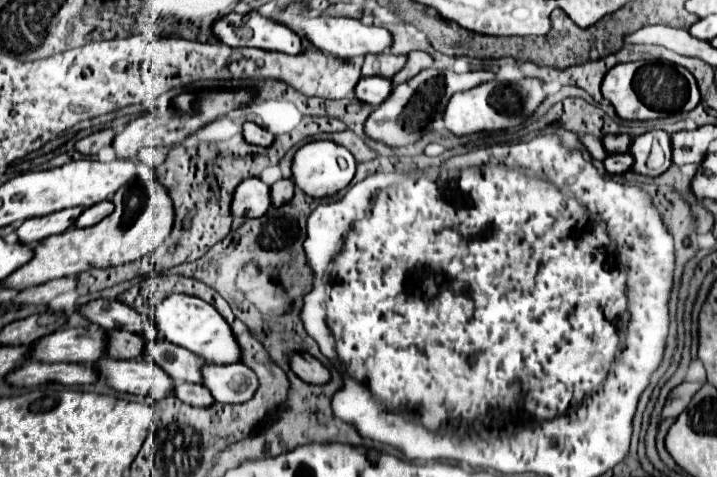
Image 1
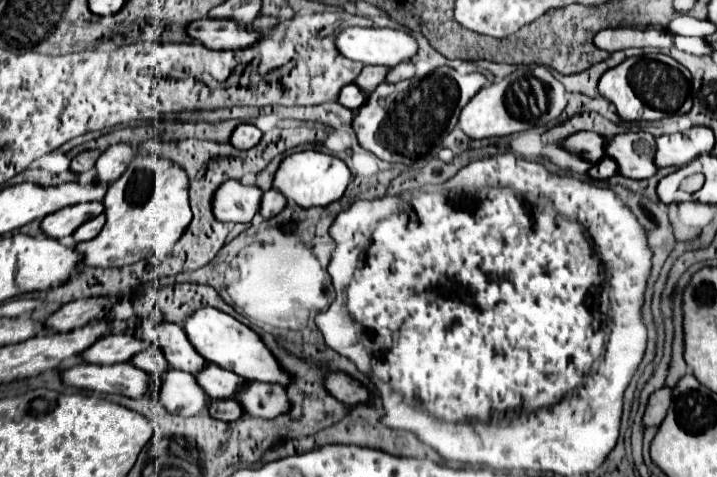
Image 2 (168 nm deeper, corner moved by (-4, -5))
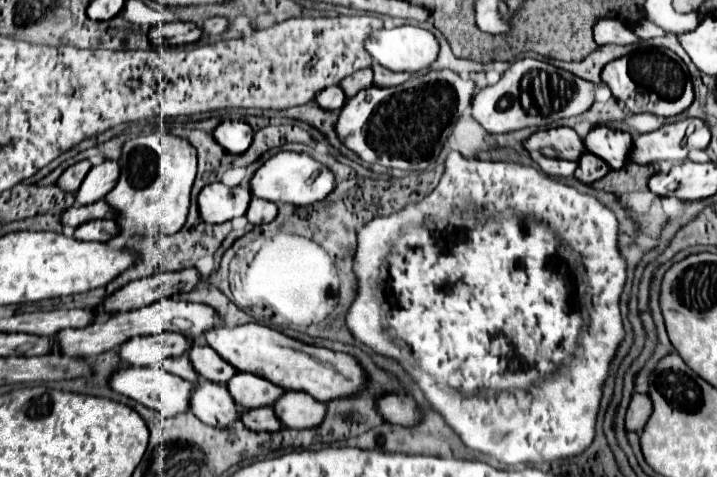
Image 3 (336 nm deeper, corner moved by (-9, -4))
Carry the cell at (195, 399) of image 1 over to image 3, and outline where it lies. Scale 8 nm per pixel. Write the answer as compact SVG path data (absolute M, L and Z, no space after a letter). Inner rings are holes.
M250 408L240 414L240 422L256 432L276 432L282 428L280 420L270 408Z

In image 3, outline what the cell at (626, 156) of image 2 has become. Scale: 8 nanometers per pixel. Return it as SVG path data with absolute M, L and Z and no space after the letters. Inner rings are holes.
M598 126L584 138L586 150L602 158L612 170L622 170L630 162L632 142L628 132L614 132L608 126Z

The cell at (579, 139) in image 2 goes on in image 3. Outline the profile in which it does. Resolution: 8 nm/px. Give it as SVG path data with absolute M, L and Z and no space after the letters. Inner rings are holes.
M550 128L532 134L526 144L530 152L540 152L548 158L564 158L564 160L580 160L586 152L582 136L578 136L572 128Z

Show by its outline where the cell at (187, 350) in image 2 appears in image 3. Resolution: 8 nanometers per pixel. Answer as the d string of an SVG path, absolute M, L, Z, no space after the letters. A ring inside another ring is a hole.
M200 338L194 340L194 344L192 344L190 350L186 352L186 356L190 358L194 370L196 370L200 376L208 378L210 382L226 384L226 382L234 376L234 372L236 372L234 366L230 366L228 362L224 362L224 360L222 360L208 344L204 344Z

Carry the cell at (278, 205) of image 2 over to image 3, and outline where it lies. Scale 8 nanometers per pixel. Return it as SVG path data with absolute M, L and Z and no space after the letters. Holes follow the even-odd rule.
M252 198L246 218L252 224L264 224L264 222L272 222L276 218L276 214L278 214L278 206L274 202L264 202L260 198Z

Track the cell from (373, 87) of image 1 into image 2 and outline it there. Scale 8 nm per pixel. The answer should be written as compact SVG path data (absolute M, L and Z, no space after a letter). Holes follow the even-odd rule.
M345 85L339 91L339 99L337 99L343 107L357 111L357 107L361 107L361 103L365 103L365 93L357 87L357 85Z

